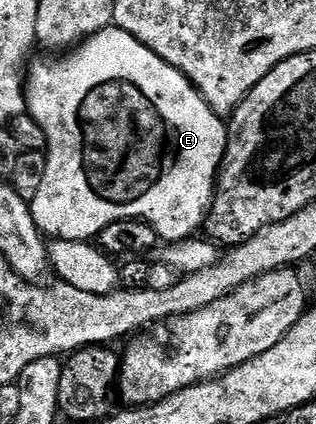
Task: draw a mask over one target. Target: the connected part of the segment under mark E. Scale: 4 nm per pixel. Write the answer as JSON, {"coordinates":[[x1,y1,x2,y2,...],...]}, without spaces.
{"coordinates":[[110,25,104,31,85,40,84,43,72,48,64,57,57,57,54,63,37,63,28,68,25,98,27,111,35,122,41,126,45,134,45,143,49,146,49,155,45,159,45,176,39,193,30,202,29,207,34,215,35,225,43,236,50,240,70,239,71,241,93,241,100,236,107,225,120,219,144,219,150,223,158,236,165,241,178,241,196,236,202,230,205,217,213,205,213,197,217,186,217,172,221,169,221,162,225,160,225,150,229,145,229,129,226,120,216,115,209,108,207,101,193,86,179,69,167,65,151,49,147,49,131,33,121,27]]}

